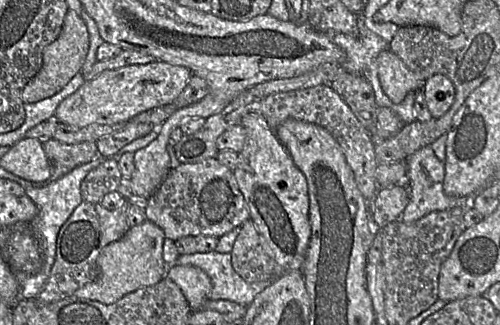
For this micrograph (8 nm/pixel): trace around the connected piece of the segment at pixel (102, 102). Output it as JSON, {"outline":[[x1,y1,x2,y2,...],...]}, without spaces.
{"outline":[[158,60,105,70,64,99,56,109,55,118,75,127,125,122,142,112,172,104,185,89,191,76,192,72,185,66]]}

